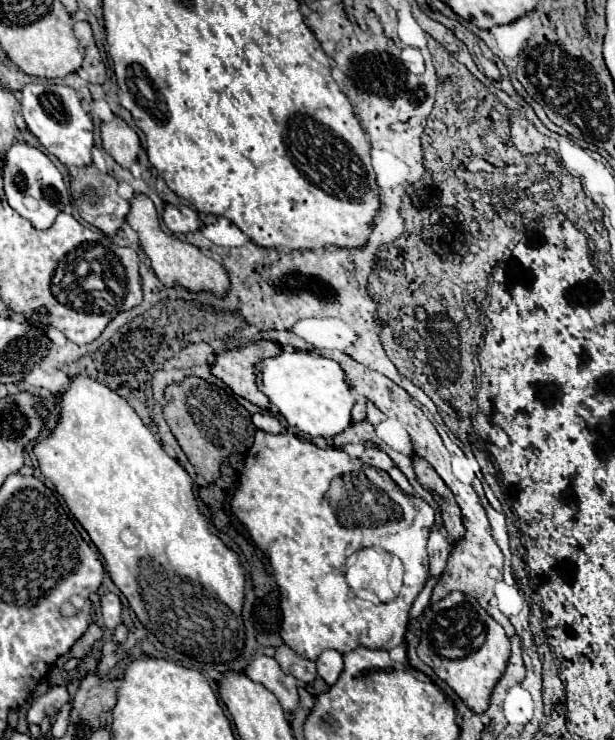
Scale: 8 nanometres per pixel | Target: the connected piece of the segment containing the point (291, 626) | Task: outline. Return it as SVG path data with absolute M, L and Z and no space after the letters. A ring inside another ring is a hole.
M259 430L255 434L255 444L247 454L239 488L231 500L231 510L247 526L253 542L267 554L273 566L273 576L281 592L281 638L297 656L317 660L327 648L347 654L357 646L391 650L403 642L409 610L429 576L427 538L431 528L435 528L435 510L423 498L405 494L387 472L367 466L359 458L351 458L339 448L323 450L307 440L299 440L289 432L267 434ZM317 506L323 510L321 522L311 522L315 520L311 512L317 512ZM371 546L379 546L399 556L403 562L403 586L399 596L391 602L381 602L375 592L365 588L351 592L345 580L347 558L359 548L363 550Z

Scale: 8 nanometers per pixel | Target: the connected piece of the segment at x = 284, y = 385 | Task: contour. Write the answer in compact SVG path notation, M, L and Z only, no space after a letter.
M283 350L279 356L257 364L259 390L271 400L287 424L299 428L309 436L333 438L351 424L353 394L345 382L345 374L335 360L301 352Z

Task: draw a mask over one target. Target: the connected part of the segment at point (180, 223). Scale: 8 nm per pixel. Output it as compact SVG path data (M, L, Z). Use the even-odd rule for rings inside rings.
M165 206L165 214L163 220L167 224L167 228L175 234L187 234L187 232L195 232L201 228L201 220L197 216L197 212L189 206Z

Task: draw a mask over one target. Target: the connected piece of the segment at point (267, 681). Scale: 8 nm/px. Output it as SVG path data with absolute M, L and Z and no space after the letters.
M257 652L253 664L245 670L245 674L253 682L259 682L267 690L271 690L279 698L279 702L287 714L293 714L297 710L297 706L299 706L297 680L291 674L285 674L279 668L275 658L269 658L269 656Z

